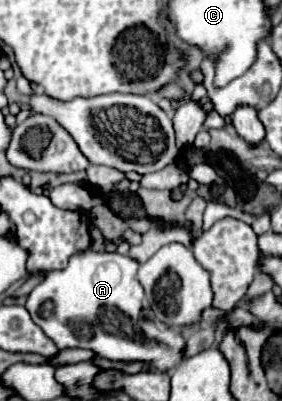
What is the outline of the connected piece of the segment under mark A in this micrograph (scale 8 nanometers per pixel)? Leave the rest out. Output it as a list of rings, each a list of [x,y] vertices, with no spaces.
[[[79,252],[69,260],[67,268],[49,272],[45,280],[35,286],[35,290],[27,298],[25,308],[31,314],[33,322],[45,332],[45,336],[49,336],[57,344],[57,348],[89,348],[97,356],[107,360],[143,360],[147,366],[169,372],[183,360],[185,338],[177,328],[163,328],[157,326],[153,320],[141,316],[145,294],[143,286],[137,282],[137,268],[139,264],[133,258],[123,256],[119,252]]]

